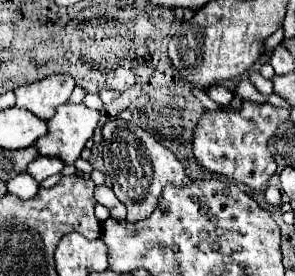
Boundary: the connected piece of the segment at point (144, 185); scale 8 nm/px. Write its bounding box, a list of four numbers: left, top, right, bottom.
[94,120,186,222]

